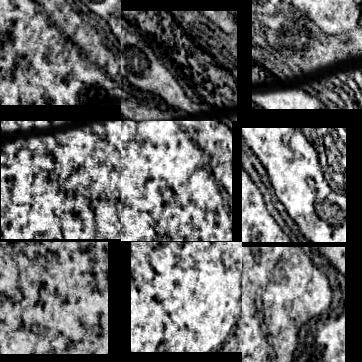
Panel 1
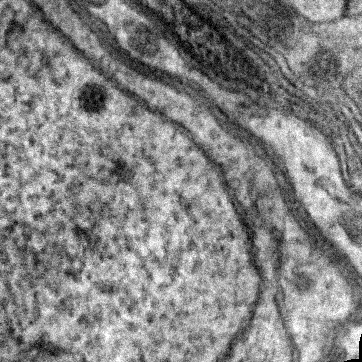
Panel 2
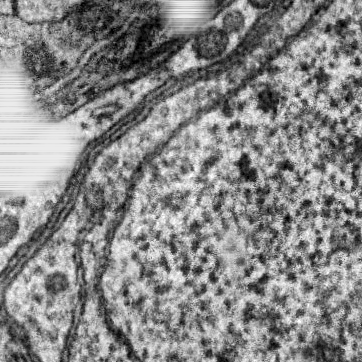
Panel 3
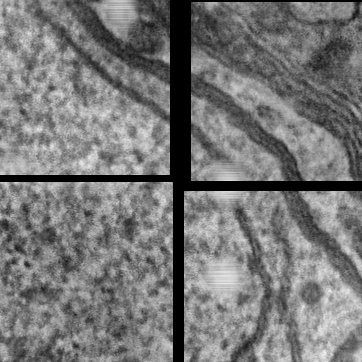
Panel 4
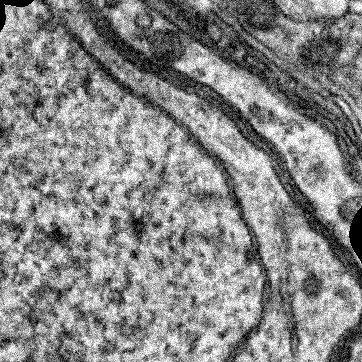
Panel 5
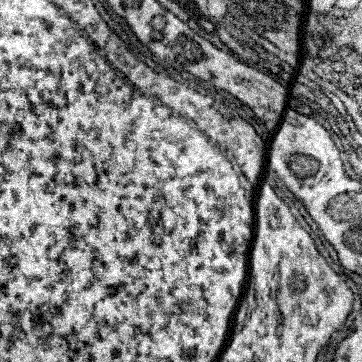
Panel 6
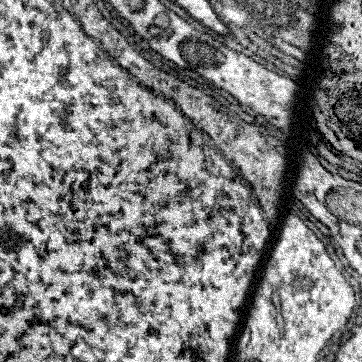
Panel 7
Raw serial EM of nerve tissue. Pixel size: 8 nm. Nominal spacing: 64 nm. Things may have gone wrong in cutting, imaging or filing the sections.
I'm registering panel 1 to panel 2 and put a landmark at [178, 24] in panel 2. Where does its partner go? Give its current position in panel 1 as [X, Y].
[177, 51]

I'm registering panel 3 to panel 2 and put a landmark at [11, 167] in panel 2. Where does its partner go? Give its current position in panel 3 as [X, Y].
[350, 167]

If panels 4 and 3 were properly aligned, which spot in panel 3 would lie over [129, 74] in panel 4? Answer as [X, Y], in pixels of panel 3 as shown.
[220, 81]

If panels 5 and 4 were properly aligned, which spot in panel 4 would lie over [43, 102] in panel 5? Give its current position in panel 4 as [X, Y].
[31, 95]

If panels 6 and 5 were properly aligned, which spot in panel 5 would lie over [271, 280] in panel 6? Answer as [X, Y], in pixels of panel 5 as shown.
[287, 283]

